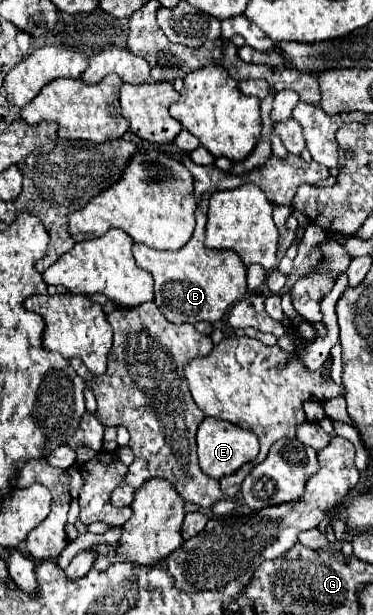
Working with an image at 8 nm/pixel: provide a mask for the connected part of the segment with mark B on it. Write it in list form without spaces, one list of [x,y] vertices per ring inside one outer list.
[[[205,193],[201,197],[199,209],[197,209],[197,227],[195,227],[193,237],[179,251],[155,251],[155,249],[151,249],[151,247],[147,247],[143,243],[133,243],[133,257],[135,257],[137,265],[153,275],[153,281],[155,281],[155,303],[157,303],[159,311],[163,311],[163,315],[169,321],[177,323],[177,325],[181,325],[181,323],[199,323],[199,321],[215,323],[215,321],[219,321],[225,315],[225,311],[235,301],[239,301],[247,293],[243,259],[239,255],[235,255],[231,249],[217,251],[217,249],[209,249],[209,247],[203,245],[203,241],[205,241],[207,207],[209,207],[209,193]]]

